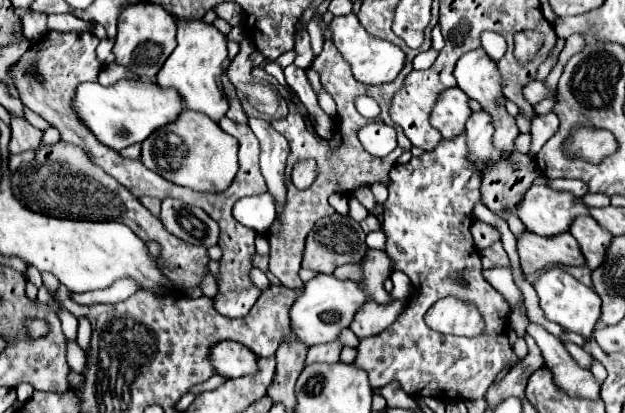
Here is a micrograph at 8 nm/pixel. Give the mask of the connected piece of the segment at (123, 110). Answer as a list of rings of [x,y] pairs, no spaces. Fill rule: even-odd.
[[[119,80],[111,86],[101,86],[97,82],[79,84],[71,108],[101,144],[119,152],[125,146],[143,142],[155,128],[173,122],[185,106],[175,90],[163,90],[155,82]]]

